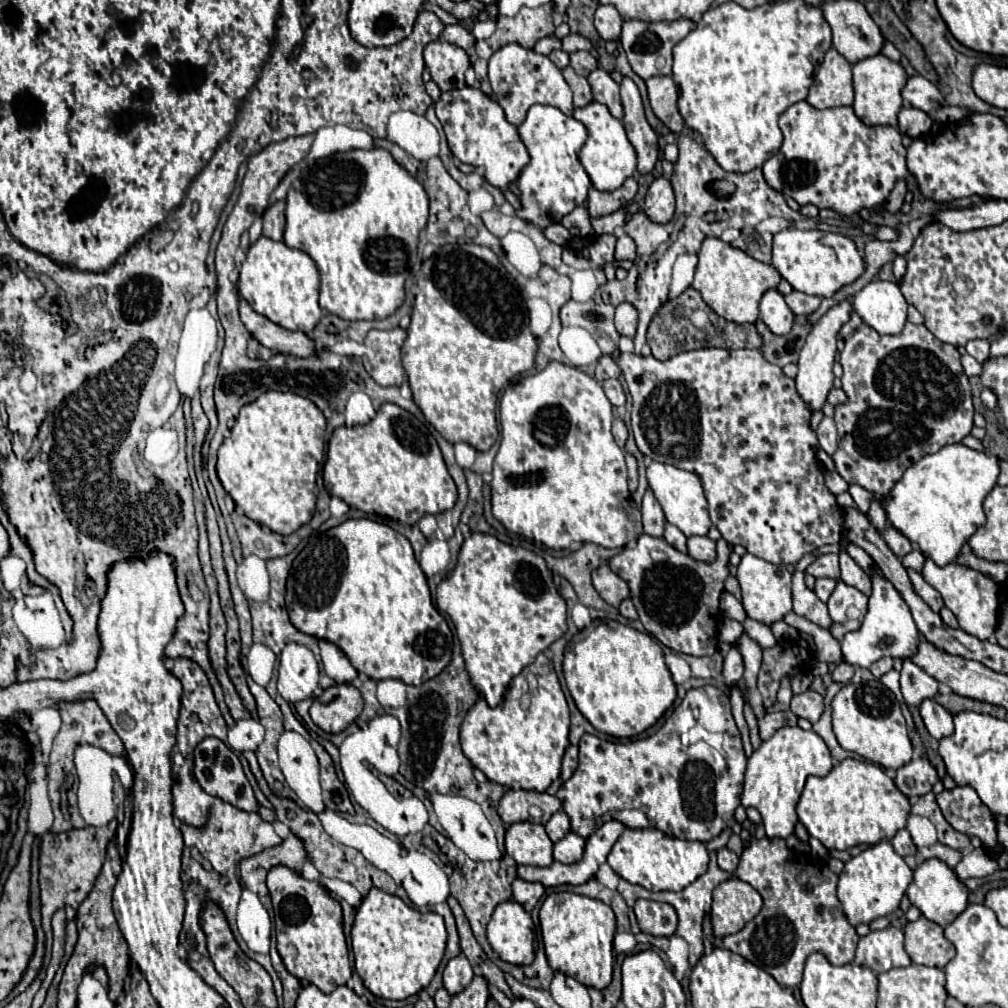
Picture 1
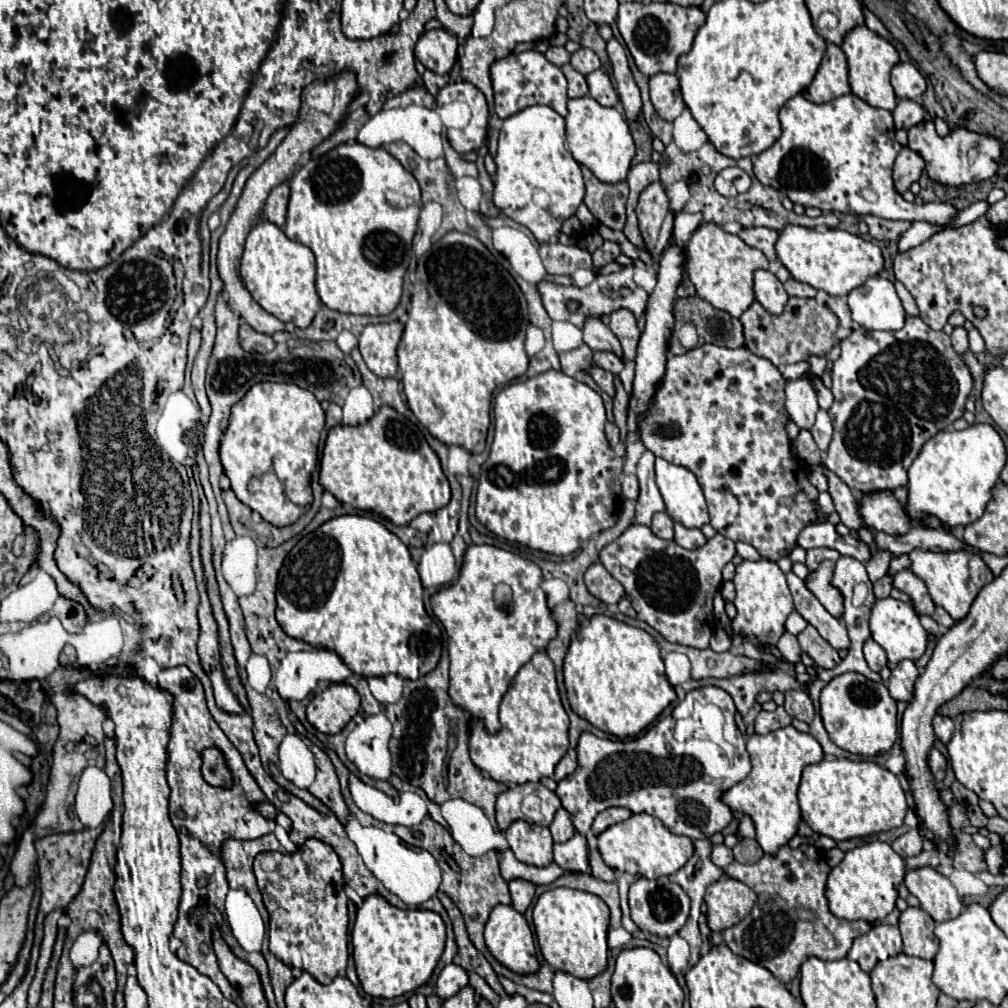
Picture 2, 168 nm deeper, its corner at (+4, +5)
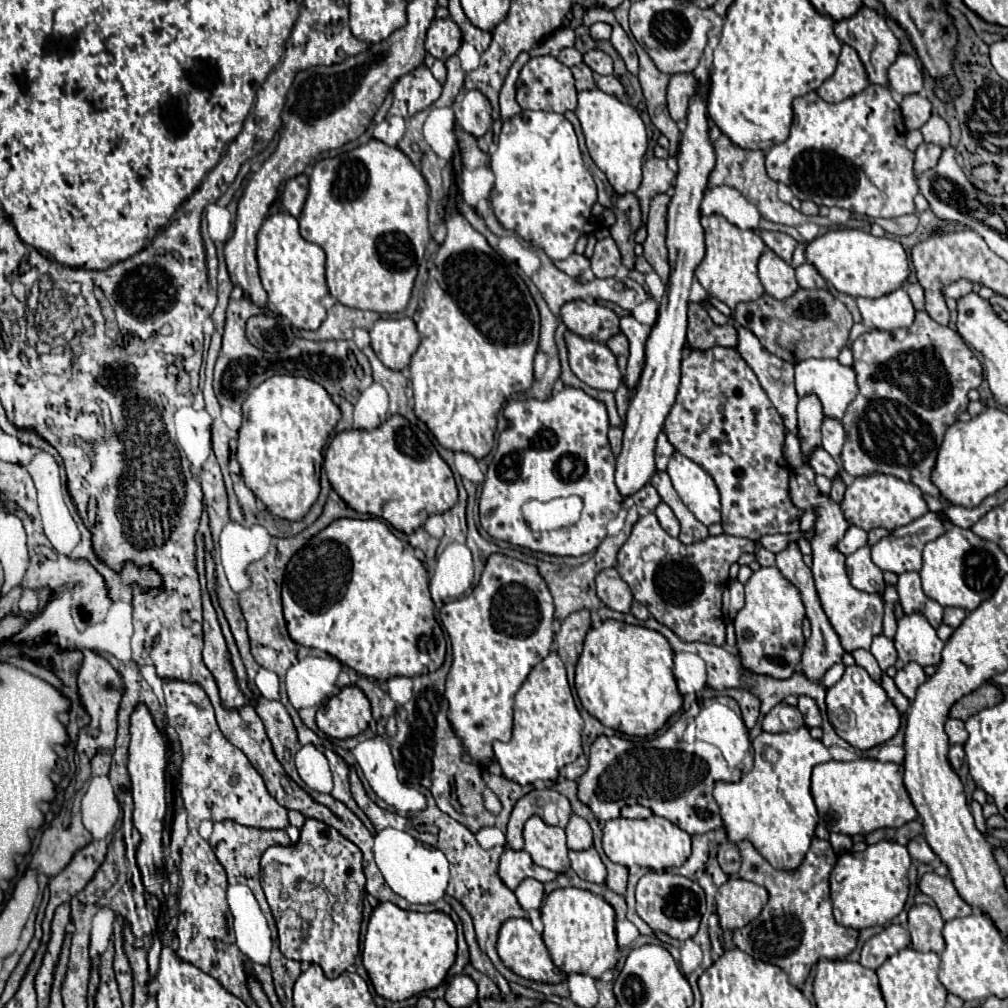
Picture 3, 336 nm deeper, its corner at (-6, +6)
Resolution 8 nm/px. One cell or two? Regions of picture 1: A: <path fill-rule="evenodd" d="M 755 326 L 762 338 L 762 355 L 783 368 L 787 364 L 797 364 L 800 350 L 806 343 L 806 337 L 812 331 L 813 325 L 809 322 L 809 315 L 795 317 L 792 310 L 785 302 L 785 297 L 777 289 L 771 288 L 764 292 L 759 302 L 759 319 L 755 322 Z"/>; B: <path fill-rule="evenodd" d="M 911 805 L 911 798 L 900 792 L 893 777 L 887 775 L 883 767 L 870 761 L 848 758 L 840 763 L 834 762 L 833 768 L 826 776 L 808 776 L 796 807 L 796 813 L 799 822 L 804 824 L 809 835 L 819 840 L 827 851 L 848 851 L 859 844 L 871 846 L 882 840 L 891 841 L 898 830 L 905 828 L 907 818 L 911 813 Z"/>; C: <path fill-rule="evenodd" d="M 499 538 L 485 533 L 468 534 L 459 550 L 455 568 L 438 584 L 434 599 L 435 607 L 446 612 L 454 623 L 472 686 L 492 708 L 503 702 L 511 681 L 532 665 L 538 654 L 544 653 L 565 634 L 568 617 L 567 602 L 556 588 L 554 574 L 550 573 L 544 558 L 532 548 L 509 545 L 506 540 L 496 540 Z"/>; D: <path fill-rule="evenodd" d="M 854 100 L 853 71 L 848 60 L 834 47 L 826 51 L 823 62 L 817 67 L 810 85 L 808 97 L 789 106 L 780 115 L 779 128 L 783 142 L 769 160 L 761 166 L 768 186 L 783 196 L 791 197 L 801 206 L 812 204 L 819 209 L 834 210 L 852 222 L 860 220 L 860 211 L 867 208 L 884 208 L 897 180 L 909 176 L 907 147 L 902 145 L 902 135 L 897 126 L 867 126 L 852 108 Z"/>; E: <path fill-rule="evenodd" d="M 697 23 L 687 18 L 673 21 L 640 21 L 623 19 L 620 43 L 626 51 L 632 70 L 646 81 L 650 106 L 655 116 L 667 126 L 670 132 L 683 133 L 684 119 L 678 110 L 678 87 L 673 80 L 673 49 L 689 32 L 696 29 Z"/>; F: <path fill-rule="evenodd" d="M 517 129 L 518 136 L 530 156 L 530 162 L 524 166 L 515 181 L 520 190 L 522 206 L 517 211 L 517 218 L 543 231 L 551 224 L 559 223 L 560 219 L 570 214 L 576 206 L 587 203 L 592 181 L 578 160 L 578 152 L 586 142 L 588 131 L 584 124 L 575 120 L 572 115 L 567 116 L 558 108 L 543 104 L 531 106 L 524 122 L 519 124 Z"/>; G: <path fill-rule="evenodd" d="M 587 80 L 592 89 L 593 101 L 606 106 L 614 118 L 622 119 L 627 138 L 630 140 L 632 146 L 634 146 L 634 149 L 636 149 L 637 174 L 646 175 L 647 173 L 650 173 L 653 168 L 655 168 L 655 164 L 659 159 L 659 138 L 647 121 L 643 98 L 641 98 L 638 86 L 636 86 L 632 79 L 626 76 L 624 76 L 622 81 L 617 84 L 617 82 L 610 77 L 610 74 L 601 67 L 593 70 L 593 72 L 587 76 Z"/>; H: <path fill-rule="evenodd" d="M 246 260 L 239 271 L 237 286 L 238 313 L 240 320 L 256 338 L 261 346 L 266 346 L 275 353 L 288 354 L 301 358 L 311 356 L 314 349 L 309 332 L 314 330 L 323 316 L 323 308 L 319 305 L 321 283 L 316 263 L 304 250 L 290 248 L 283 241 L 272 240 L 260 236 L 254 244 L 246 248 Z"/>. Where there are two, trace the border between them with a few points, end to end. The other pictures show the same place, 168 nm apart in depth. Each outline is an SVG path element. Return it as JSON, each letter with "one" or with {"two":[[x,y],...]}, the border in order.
{"A":{"two":[[795,317],[789,332],[782,335],[771,331],[759,319]]},"B":"one","C":"one","D":{"two":[[806,99],[809,104],[817,108],[840,105],[851,106]]},"E":{"two":[[671,76],[654,75],[644,80]]},"F":"one","G":{"two":[[619,84],[621,101],[622,118]]},"H":{"two":[[239,297],[243,297],[256,312],[275,323],[287,329],[303,331],[308,335]]}}

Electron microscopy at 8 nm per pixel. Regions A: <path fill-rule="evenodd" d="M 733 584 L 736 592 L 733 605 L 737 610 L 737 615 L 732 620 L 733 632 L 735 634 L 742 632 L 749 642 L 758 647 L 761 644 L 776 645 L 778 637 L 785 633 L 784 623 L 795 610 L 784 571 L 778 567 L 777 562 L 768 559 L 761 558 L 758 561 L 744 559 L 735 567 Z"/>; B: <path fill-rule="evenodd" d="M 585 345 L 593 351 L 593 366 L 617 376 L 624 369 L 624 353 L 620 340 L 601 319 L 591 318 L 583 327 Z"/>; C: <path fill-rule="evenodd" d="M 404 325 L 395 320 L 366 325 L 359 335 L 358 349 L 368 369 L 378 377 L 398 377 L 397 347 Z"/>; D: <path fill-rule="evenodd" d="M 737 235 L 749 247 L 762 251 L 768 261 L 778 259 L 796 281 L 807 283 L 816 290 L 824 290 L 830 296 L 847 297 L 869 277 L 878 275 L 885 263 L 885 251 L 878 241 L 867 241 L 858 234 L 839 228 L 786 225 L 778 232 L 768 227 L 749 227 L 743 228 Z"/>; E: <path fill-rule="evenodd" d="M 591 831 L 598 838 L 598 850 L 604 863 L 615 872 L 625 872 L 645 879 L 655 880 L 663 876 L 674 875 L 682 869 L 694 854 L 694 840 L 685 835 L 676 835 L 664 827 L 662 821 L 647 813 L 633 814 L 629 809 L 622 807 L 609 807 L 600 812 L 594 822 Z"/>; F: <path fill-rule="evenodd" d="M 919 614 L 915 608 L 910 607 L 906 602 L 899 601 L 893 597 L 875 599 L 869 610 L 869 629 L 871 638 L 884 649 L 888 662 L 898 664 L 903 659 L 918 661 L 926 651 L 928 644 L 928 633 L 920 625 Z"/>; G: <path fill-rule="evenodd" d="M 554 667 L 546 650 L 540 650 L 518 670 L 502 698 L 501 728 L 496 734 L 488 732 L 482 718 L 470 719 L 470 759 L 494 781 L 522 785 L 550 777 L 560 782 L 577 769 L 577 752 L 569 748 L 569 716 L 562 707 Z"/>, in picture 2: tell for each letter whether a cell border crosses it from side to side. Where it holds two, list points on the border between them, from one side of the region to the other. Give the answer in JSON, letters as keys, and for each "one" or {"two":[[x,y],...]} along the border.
{"A":"one","B":{"two":[[593,352],[596,350],[608,350],[622,360]]},"C":"one","D":{"two":[[779,232],[774,243],[777,258]]},"E":{"two":[[633,814],[624,820],[608,826],[597,836]]},"F":"one","G":{"two":[[568,747],[555,765],[553,777]]}}

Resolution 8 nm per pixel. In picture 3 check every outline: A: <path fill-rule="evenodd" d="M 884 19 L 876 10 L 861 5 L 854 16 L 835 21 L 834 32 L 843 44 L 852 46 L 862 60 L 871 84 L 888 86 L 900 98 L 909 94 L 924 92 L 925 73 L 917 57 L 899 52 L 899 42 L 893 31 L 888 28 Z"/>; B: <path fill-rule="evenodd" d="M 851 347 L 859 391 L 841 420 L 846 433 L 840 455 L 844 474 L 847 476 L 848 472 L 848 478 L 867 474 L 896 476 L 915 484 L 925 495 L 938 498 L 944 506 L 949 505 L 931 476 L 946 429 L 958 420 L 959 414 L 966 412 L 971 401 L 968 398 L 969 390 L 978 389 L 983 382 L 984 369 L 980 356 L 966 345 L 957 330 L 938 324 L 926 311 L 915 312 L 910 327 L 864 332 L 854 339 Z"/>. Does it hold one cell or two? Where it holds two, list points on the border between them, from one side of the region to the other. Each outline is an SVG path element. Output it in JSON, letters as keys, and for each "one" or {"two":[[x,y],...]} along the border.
{"A":{"two":[[899,52],[886,69],[888,85]]},"B":"one"}

